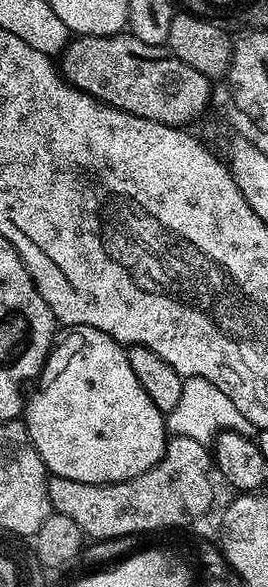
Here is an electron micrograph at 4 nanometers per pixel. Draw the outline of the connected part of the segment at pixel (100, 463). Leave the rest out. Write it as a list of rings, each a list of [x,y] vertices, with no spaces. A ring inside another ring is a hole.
[[[63,326],[56,331],[51,350],[48,352],[47,360],[43,364],[43,371],[39,373],[34,388],[35,393],[32,396],[30,393],[25,400],[25,423],[29,438],[37,450],[37,454],[43,459],[43,465],[46,466],[51,476],[73,478],[73,482],[116,484],[122,480],[137,478],[142,472],[148,472],[154,464],[159,462],[159,459],[167,450],[169,433],[164,413],[159,412],[157,406],[153,406],[149,394],[145,394],[145,390],[141,390],[141,382],[137,382],[137,374],[133,374],[133,366],[129,366],[127,348],[116,342],[109,334],[105,334],[93,326]]]

